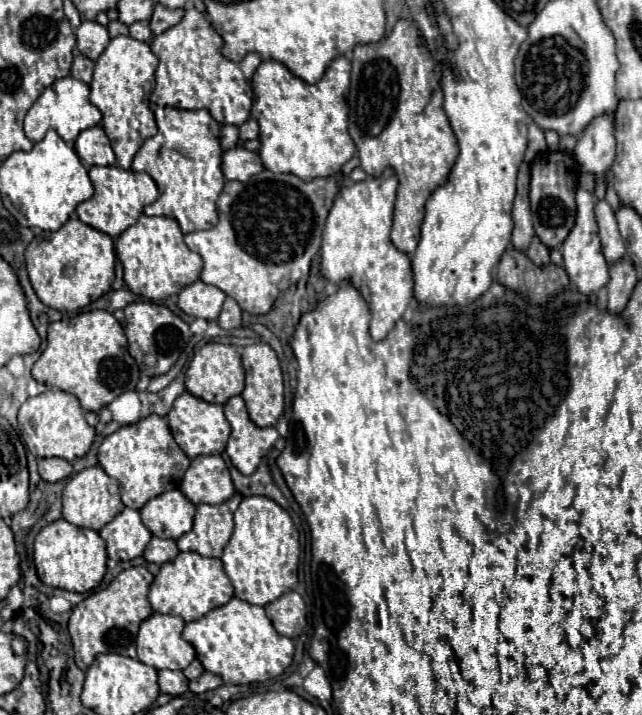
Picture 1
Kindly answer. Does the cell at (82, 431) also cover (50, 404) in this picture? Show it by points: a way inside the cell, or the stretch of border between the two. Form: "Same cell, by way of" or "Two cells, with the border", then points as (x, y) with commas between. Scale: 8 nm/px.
Same cell, by way of (71, 419), (68, 416)

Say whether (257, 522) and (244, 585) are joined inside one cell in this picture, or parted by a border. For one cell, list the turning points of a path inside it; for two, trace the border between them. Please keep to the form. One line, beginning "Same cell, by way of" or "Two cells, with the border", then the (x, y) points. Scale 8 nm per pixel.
Same cell, by way of (272, 555), (263, 563), (251, 569), (249, 581)

